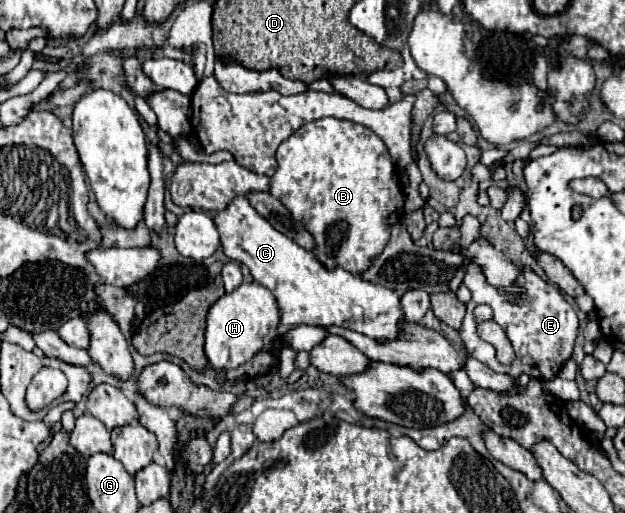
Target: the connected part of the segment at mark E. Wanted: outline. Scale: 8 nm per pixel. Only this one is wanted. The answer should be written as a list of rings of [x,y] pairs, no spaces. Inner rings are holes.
[[[477,264],[467,266],[463,282],[471,290],[471,300],[465,304],[467,310],[465,310],[463,324],[459,328],[459,336],[463,340],[465,350],[473,358],[481,360],[491,370],[495,370],[499,374],[507,374],[507,376],[511,376],[511,380],[515,380],[515,388],[511,388],[511,392],[503,392],[503,394],[513,396],[519,392],[517,380],[521,374],[529,374],[531,378],[537,378],[537,380],[555,378],[573,352],[573,342],[577,338],[577,328],[579,328],[577,314],[573,312],[573,306],[565,300],[563,292],[559,292],[559,288],[555,288],[553,284],[545,282],[539,274],[535,274],[527,266],[517,268],[517,280],[515,280],[515,288],[521,288],[525,292],[523,302],[515,302],[515,296],[507,294],[501,288],[495,288],[493,284],[487,284],[487,280],[483,276],[483,268],[479,268]],[[479,302],[487,302],[493,308],[493,320],[502,327],[514,352],[517,352],[513,364],[509,364],[509,366],[499,364],[499,360],[495,358],[495,348],[477,336],[477,322],[473,318],[473,308]]]

